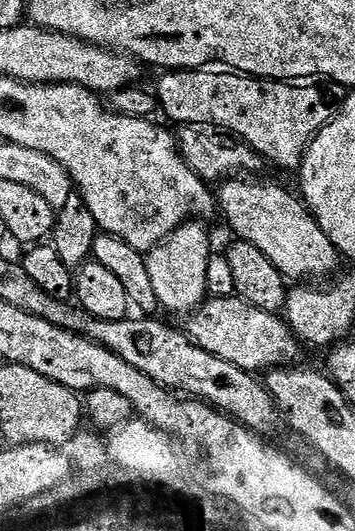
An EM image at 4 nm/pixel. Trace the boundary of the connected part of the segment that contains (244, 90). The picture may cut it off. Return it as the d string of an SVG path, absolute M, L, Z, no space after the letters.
M169 70L164 73L165 76L158 82L155 87L155 95L159 101L159 108L162 113L166 112L171 119L174 120L174 125L180 126L183 124L208 124L218 130L224 130L237 137L238 140L245 141L266 161L269 160L273 164L278 164L281 168L300 169L301 159L305 156L305 151L309 149L309 144L323 130L323 126L327 126L330 120L335 115L335 100L333 104L334 89L325 82L286 82L284 80L262 80L256 76L246 76L238 74L232 70Z

